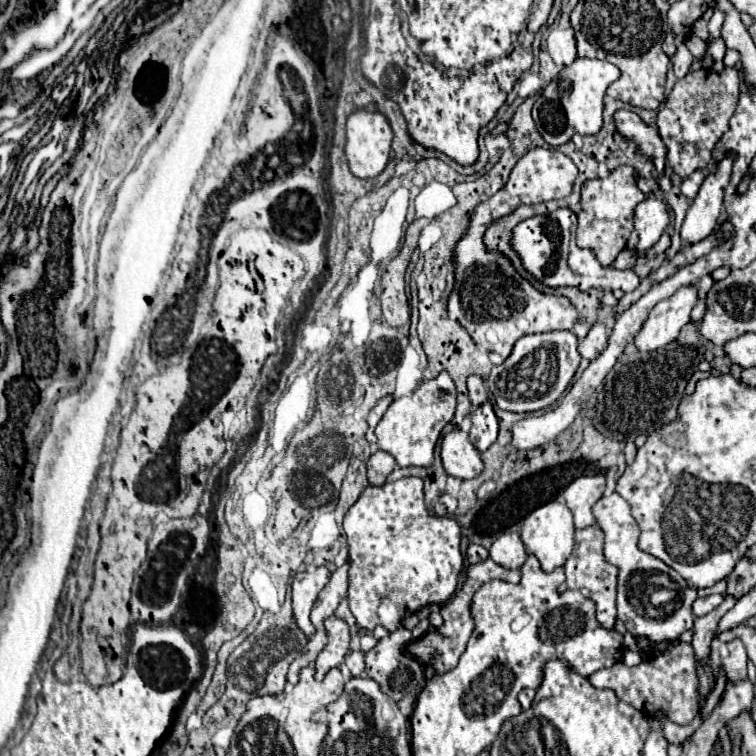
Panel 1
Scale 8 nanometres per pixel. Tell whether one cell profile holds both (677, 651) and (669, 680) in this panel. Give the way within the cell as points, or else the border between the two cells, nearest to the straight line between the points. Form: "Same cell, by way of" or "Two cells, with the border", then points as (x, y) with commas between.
Same cell, by way of (668, 679)

